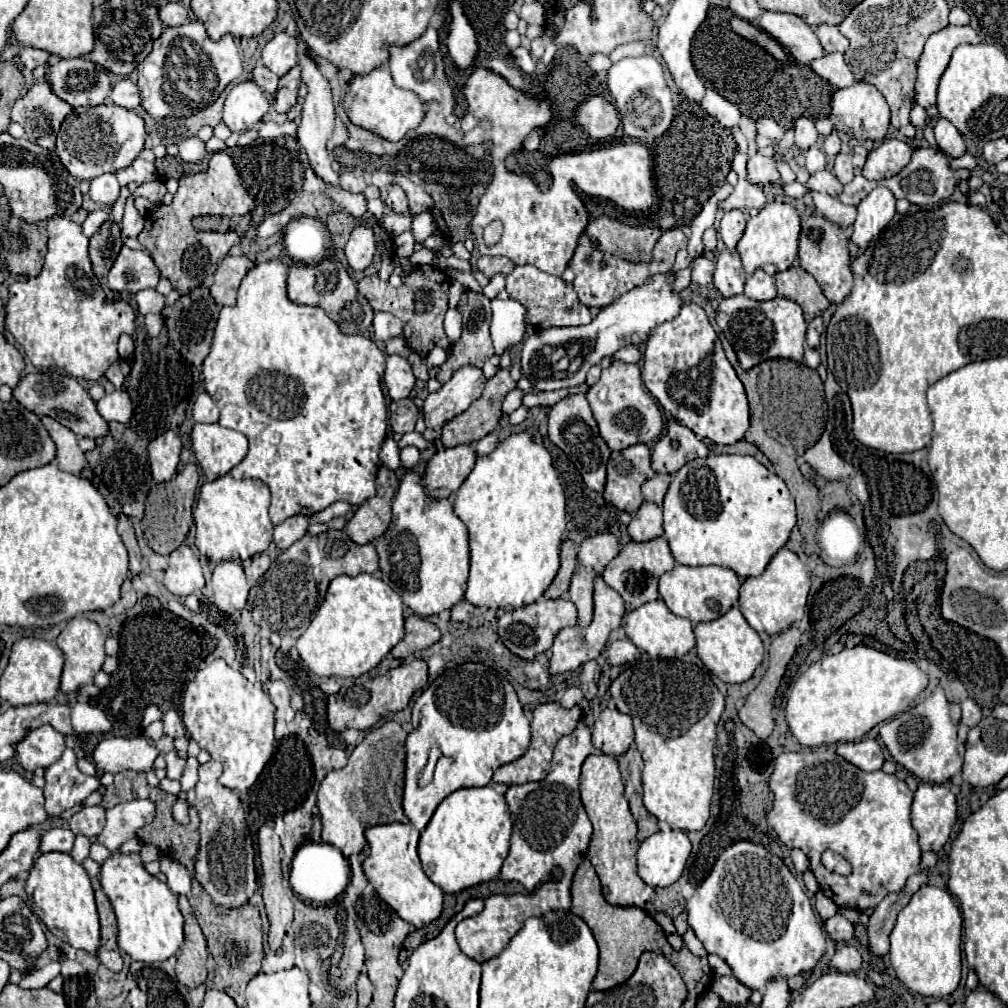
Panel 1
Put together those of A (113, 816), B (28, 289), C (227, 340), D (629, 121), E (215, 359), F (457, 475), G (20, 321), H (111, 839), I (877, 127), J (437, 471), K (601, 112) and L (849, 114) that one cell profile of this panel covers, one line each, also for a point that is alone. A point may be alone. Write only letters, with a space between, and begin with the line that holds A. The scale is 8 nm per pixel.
A H
B G
C E
D
F J
I L
K

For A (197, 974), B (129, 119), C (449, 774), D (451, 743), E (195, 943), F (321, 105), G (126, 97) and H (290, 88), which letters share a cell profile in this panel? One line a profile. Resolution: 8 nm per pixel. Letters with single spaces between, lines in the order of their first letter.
A E
B
C D
F
G
H

